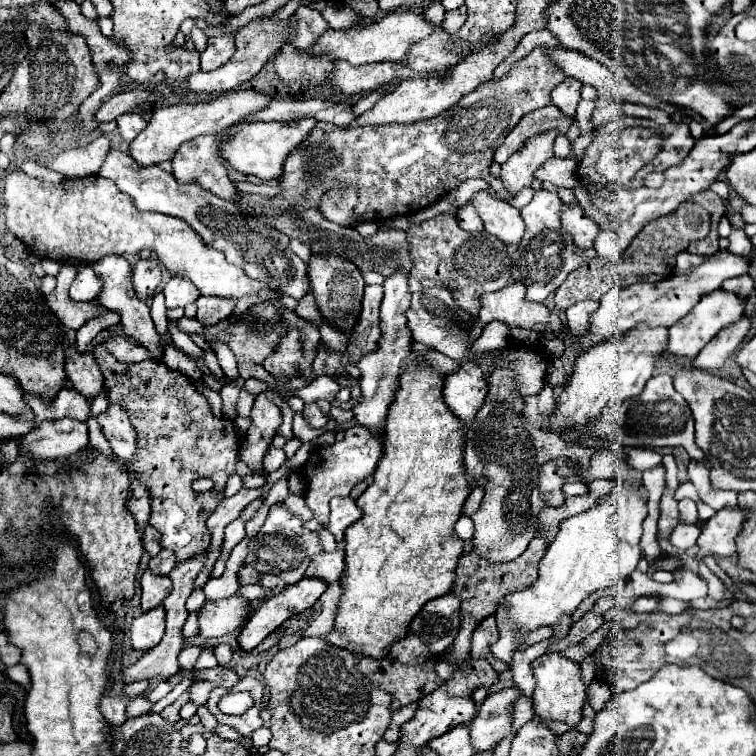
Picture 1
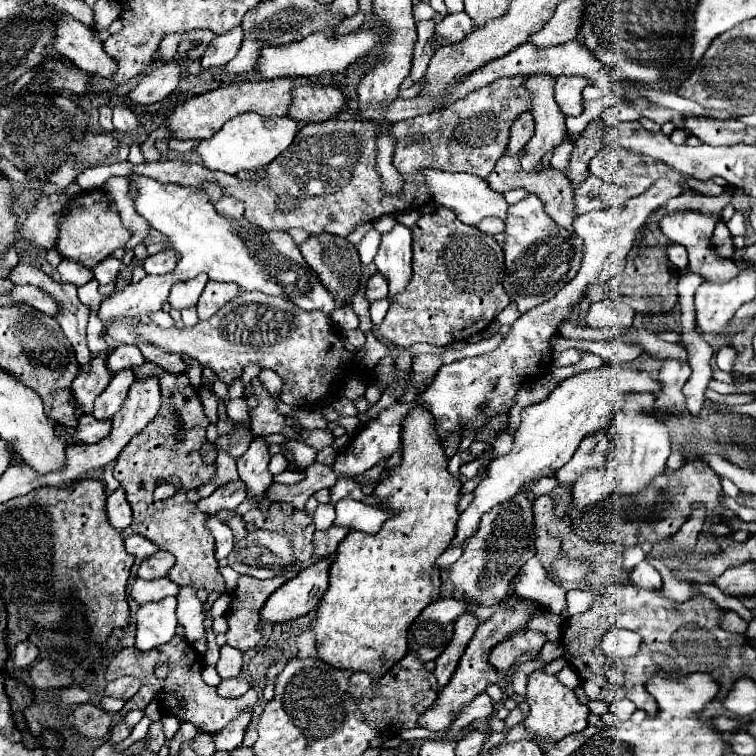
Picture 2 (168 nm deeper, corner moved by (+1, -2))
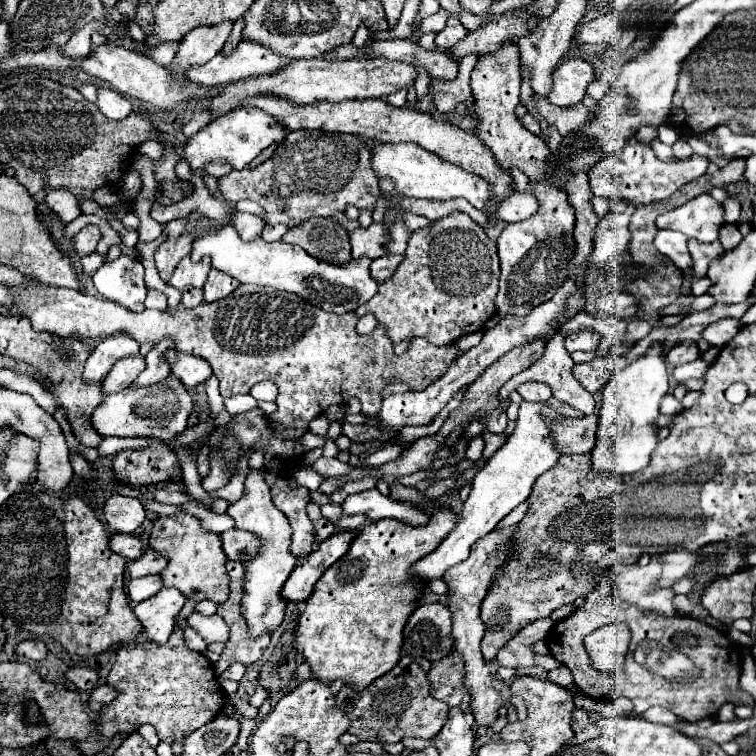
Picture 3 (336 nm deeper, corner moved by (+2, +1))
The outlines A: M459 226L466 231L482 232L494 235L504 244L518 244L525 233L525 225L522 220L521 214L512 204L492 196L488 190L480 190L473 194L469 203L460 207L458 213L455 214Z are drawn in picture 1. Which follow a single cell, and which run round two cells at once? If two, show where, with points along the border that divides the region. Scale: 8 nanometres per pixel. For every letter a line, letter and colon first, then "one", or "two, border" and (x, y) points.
A: two, border (469, 202), (481, 219), (485, 230)

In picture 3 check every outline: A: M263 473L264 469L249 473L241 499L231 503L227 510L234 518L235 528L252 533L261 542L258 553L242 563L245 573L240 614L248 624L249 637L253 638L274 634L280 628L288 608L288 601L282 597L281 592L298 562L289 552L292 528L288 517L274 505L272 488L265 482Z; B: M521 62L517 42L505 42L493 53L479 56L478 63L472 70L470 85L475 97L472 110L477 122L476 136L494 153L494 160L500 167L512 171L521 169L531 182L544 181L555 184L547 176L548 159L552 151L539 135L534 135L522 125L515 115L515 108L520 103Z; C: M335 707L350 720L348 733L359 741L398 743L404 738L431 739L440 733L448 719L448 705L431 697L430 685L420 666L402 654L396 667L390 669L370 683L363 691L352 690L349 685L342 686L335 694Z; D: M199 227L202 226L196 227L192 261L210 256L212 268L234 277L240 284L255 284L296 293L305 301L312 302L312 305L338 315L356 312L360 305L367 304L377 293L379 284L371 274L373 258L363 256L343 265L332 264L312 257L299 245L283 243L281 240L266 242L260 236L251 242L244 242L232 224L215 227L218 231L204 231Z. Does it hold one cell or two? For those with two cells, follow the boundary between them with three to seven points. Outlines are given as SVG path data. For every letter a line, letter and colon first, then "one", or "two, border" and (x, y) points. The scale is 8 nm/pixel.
A: one
B: one
C: one
D: one

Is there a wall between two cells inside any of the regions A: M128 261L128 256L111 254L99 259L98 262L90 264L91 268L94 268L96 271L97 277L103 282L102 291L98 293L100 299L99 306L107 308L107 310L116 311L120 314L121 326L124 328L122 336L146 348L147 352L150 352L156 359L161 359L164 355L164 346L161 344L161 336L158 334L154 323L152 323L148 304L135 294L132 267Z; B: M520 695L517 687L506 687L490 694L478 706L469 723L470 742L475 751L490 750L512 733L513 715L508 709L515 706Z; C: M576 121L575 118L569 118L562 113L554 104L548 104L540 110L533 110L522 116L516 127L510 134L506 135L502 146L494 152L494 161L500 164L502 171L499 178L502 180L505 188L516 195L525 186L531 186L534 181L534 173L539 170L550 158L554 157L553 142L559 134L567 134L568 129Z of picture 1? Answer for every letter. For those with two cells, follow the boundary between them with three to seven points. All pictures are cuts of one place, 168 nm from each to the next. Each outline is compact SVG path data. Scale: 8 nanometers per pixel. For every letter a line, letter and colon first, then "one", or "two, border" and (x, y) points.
A: one
B: one
C: two, border (559, 133), (553, 128), (534, 134), (501, 165)

